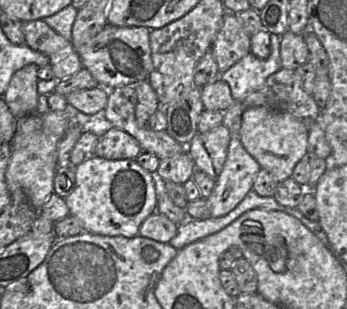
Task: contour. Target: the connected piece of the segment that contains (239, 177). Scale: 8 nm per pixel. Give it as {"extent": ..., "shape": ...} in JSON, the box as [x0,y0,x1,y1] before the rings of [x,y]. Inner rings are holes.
{"extent":[206,136,261,218],"shape":[[[239,136],[230,139],[223,169],[215,180],[211,195],[206,199],[210,218],[228,214],[252,190],[261,167],[246,151]]]}

